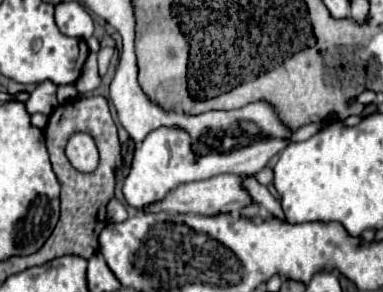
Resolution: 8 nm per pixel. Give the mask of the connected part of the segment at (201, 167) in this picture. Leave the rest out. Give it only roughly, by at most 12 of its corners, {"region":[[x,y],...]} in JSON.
{"region":[[158,128],[134,150],[124,198],[142,212],[172,188],[216,174],[256,174],[288,142],[260,140],[230,154],[192,150],[184,130]]}

